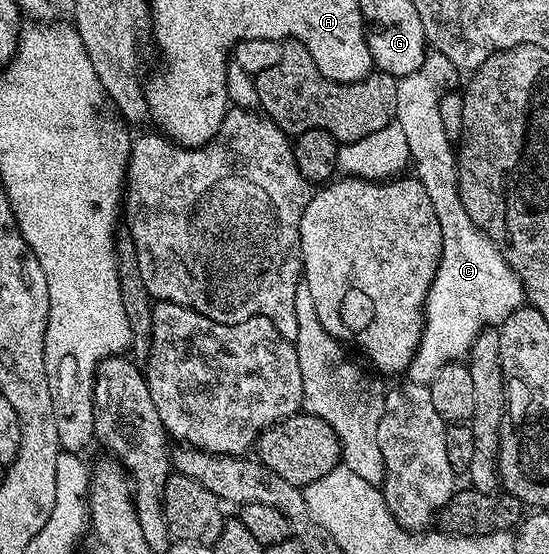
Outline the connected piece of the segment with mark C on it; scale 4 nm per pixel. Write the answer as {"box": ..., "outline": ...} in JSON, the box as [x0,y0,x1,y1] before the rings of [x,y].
{"box":[397,52,526,386],"outline":[[[436,52],[426,53],[423,64],[409,76],[403,76],[397,84],[397,123],[407,135],[407,148],[411,159],[411,170],[423,184],[427,196],[431,199],[431,208],[435,208],[435,216],[439,220],[439,228],[443,236],[441,245],[441,259],[439,268],[435,272],[435,280],[429,289],[429,295],[425,301],[425,320],[421,328],[421,343],[413,353],[413,359],[409,362],[407,371],[408,381],[418,382],[428,386],[431,380],[435,380],[435,372],[443,368],[448,362],[464,359],[473,347],[474,340],[485,327],[496,327],[511,312],[523,305],[526,301],[525,287],[517,278],[517,274],[507,264],[507,260],[499,252],[488,236],[467,216],[463,208],[463,200],[459,200],[459,188],[457,187],[457,156],[455,146],[449,140],[444,131],[443,119],[440,116],[440,100],[442,93],[448,91],[453,81],[459,77],[457,67],[447,60],[447,56]]]}

